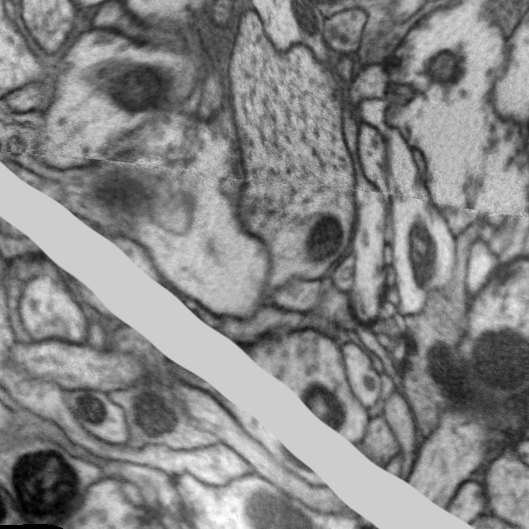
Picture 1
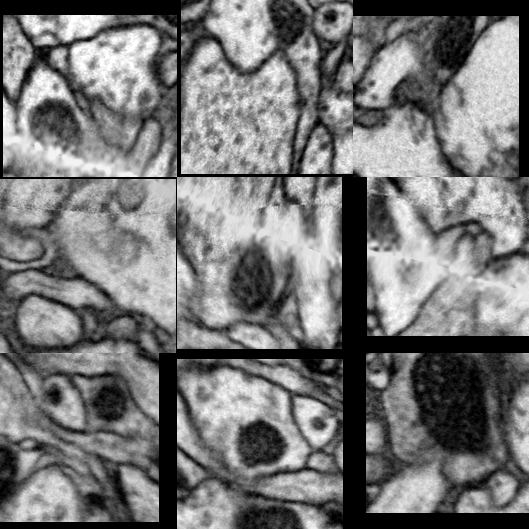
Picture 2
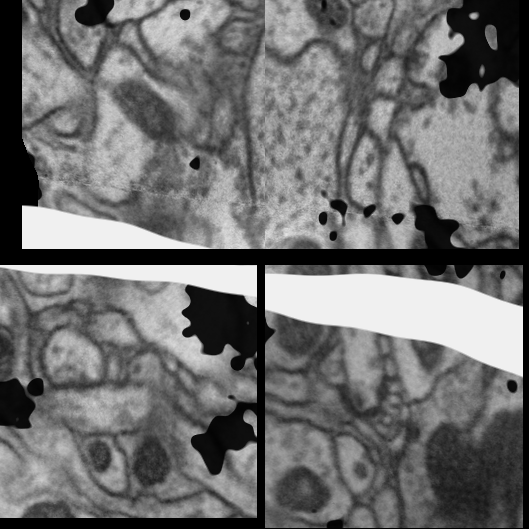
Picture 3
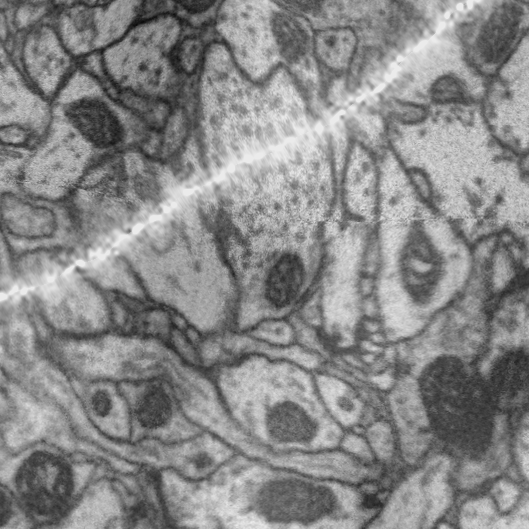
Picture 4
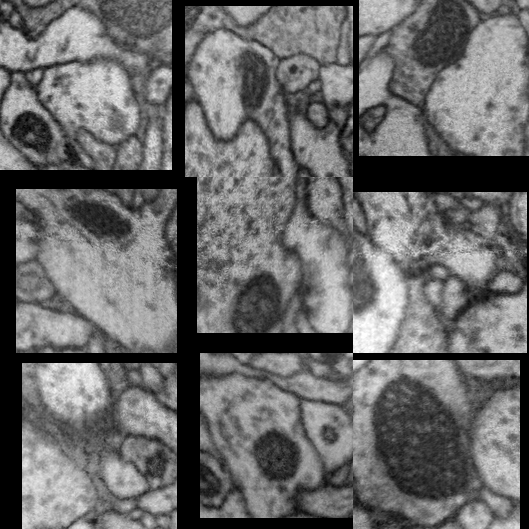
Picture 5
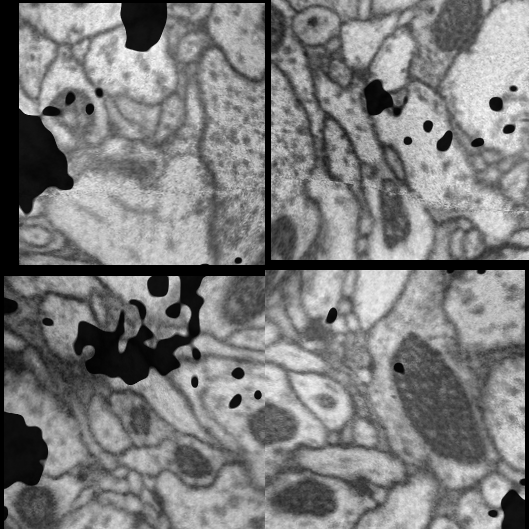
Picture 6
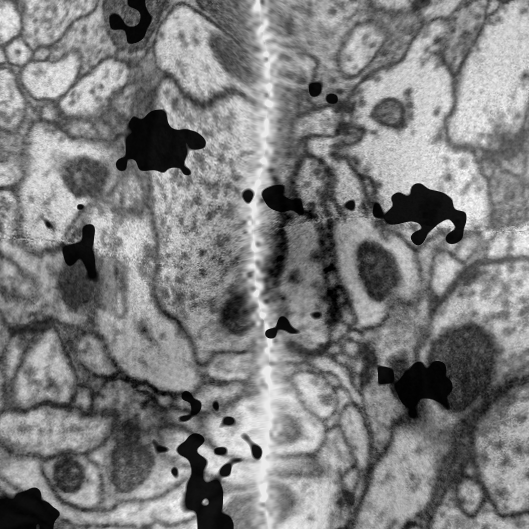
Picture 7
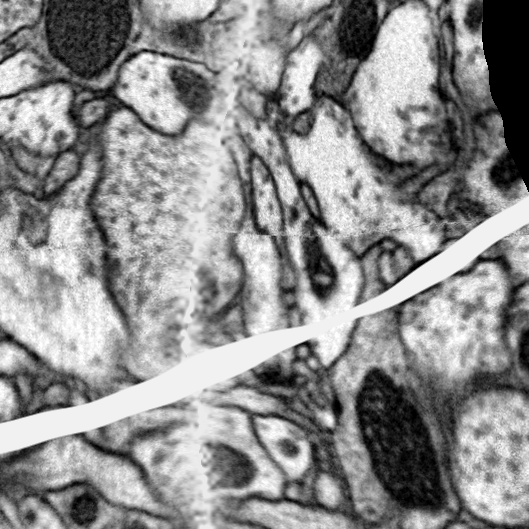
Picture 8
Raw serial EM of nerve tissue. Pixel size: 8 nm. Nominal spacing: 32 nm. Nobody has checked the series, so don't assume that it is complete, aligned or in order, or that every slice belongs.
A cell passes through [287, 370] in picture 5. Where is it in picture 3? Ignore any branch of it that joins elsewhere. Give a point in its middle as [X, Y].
[290, 388]

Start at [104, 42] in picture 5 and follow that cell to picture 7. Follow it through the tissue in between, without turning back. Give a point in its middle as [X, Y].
[47, 80]

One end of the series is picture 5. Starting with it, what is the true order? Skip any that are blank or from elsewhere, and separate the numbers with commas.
5, 6, 8, 2, 4, 3, 1, 7

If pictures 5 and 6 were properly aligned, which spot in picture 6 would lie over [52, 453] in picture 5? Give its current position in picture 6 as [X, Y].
[50, 396]

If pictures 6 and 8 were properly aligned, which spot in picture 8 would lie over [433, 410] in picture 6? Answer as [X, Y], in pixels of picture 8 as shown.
[400, 463]

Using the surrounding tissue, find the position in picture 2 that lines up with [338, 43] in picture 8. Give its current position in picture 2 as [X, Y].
[431, 52]

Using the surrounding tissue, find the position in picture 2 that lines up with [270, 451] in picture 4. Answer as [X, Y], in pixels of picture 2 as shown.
[241, 474]

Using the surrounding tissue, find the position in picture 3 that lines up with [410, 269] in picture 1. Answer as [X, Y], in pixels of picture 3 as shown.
[414, 357]

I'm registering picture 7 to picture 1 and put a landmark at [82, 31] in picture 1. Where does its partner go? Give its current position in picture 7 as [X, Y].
[33, 119]

